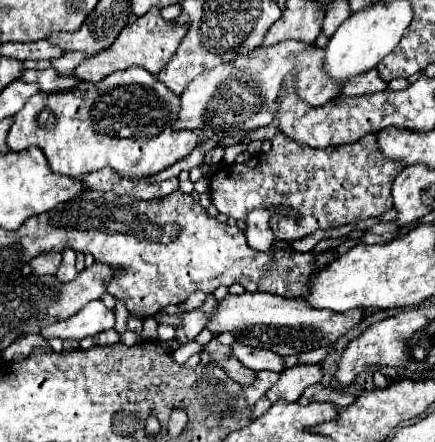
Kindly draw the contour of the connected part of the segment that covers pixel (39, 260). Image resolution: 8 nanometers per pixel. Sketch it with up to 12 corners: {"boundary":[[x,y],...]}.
{"boundary":[[56,251],[30,259],[34,275],[56,275],[62,255]]}

